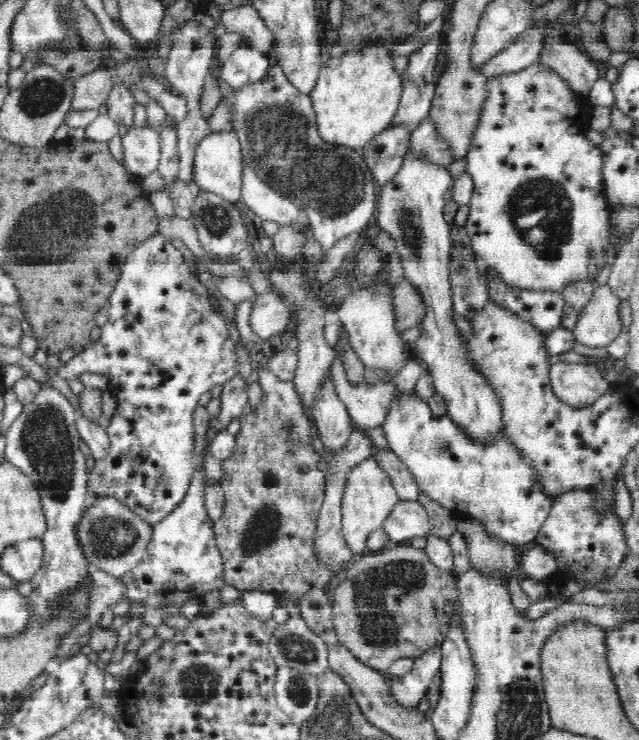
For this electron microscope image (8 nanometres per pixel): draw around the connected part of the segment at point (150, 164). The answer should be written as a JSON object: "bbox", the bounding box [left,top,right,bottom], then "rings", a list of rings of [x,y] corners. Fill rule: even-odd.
{"bbox":[122,127,161,176],"rings":[[[149,127],[132,128],[122,137],[123,166],[134,175],[148,176],[161,160],[161,134]]]}

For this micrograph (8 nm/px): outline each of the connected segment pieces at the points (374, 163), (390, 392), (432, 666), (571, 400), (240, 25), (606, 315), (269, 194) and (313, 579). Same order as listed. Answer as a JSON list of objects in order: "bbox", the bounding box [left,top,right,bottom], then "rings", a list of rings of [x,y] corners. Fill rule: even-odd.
[{"bbox":[359,125,413,186],"rings":[[[408,125],[392,126],[359,151],[375,183],[382,186],[400,172],[413,130]]]},{"bbox":[331,355,397,428],"rings":[[[335,355],[332,361],[331,378],[334,379],[340,401],[346,405],[350,418],[357,428],[380,428],[384,424],[397,390],[394,381],[378,385],[352,386],[348,382],[340,355]]]},{"bbox":[386,646,442,709],"rings":[[[433,646],[415,660],[413,670],[400,678],[390,678],[386,673],[386,683],[395,701],[406,709],[416,709],[425,698],[433,679],[440,674],[442,650]]]},{"bbox":[549,361,610,407],"rings":[[[558,361],[549,370],[550,386],[559,401],[572,407],[585,407],[604,396],[610,381],[595,364]]]},{"bbox":[221,4,274,55],"rings":[[[244,4],[232,10],[223,11],[221,22],[225,26],[226,33],[237,33],[258,51],[271,55],[274,42],[274,33],[260,18],[253,4]]]},{"bbox":[572,284,623,347],"rings":[[[607,284],[597,286],[592,298],[580,311],[572,331],[573,340],[590,347],[608,346],[623,326],[618,311],[620,303],[621,300]]]},{"bbox":[241,164,306,226],"rings":[[[246,164],[243,165],[241,201],[263,220],[272,220],[280,226],[306,219],[305,214],[292,201],[277,190],[271,189]]]},{"bbox":[213,369,336,602],"rings":[[[260,369],[255,377],[258,378],[258,384],[262,388],[262,404],[258,405],[258,410],[254,414],[238,417],[239,422],[242,422],[242,430],[239,431],[238,436],[235,436],[236,450],[234,450],[234,454],[228,460],[224,459],[222,461],[224,474],[222,474],[220,487],[225,494],[225,504],[222,516],[213,522],[215,541],[222,555],[224,584],[234,586],[234,588],[238,588],[242,592],[254,592],[254,590],[259,592],[276,592],[276,594],[282,594],[284,598],[290,594],[294,598],[294,602],[298,602],[298,598],[303,600],[305,596],[312,592],[312,588],[326,586],[326,582],[336,574],[336,572],[332,572],[331,568],[321,564],[321,558],[315,554],[313,547],[318,515],[325,497],[326,476],[328,474],[327,461],[324,456],[310,446],[310,434],[312,434],[310,420],[308,420],[310,416],[306,416],[305,404],[300,402],[299,392],[296,391],[294,383],[292,381],[280,381],[268,369]]]}]

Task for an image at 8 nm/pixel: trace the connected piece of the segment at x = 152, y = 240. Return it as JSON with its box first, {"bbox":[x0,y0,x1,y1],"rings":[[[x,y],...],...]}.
{"bbox":[56,232,238,525],"rings":[[[157,232],[139,243],[135,247],[135,250],[132,250],[132,253],[128,254],[128,258],[126,258],[126,262],[124,262],[124,266],[121,268],[116,288],[113,289],[112,294],[109,296],[107,310],[109,311],[108,323],[101,326],[99,339],[92,341],[82,353],[74,355],[66,364],[60,365],[59,369],[56,369],[56,374],[59,378],[63,378],[66,381],[76,380],[84,372],[107,374],[109,376],[108,384],[110,385],[108,386],[108,390],[117,401],[116,408],[110,418],[110,425],[106,428],[107,433],[110,434],[112,446],[110,446],[110,450],[107,450],[105,457],[95,462],[96,466],[89,473],[89,499],[114,497],[122,504],[128,506],[133,513],[136,513],[136,516],[140,517],[140,520],[146,521],[149,525],[154,525],[164,520],[182,502],[182,499],[188,492],[190,480],[194,476],[194,466],[196,466],[196,463],[194,463],[194,448],[196,448],[196,439],[194,439],[193,410],[200,400],[200,394],[204,394],[212,386],[224,384],[227,380],[236,376],[236,357],[238,357],[238,354],[235,353],[234,342],[230,338],[230,335],[228,335],[230,334],[230,330],[228,330],[226,320],[210,303],[208,289],[200,283],[198,278],[192,275],[190,268],[184,262],[180,250],[172,246],[169,238]]]}

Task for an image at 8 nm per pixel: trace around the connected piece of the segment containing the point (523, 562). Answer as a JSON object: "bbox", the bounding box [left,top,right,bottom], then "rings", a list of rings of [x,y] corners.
{"bbox":[518,546,560,582],"rings":[[[535,546],[518,557],[520,576],[534,581],[548,582],[556,570],[560,570],[560,561],[552,553]]]}

